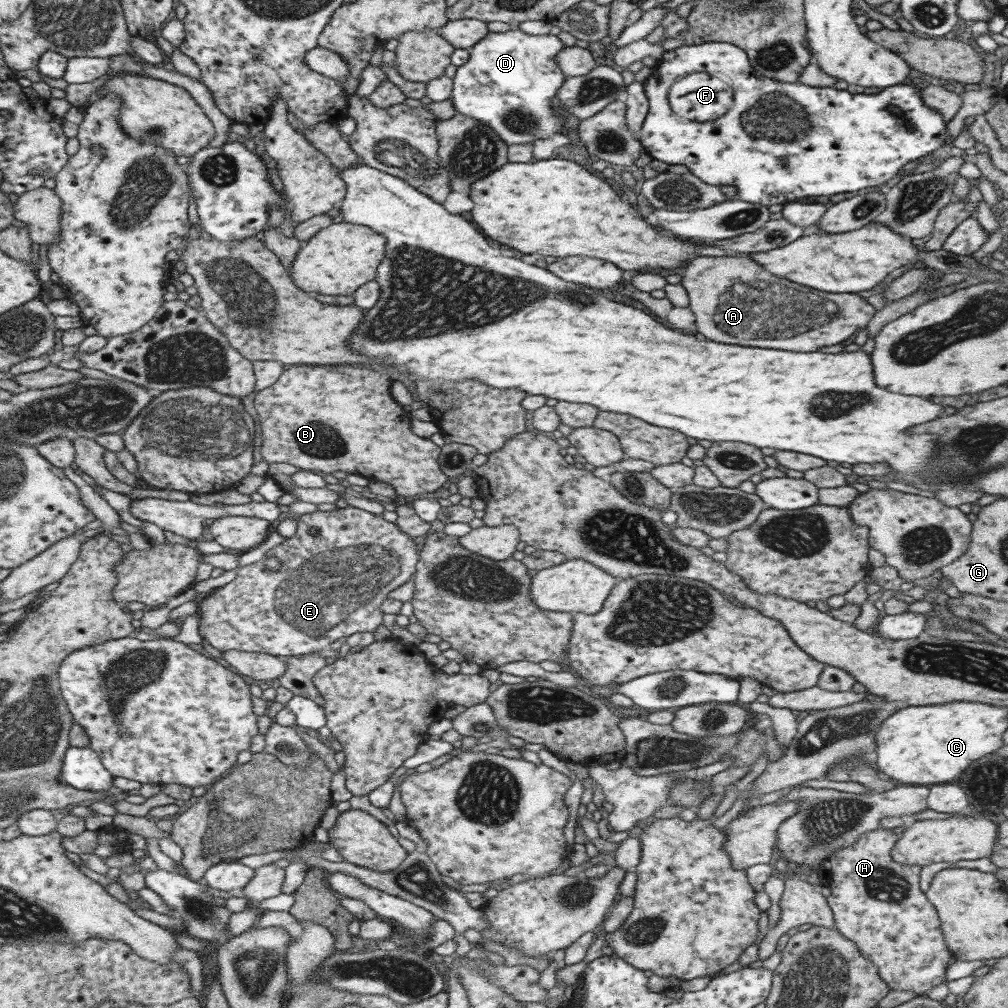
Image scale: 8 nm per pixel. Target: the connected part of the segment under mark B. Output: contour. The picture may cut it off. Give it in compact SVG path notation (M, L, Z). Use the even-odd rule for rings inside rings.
M291 365L284 369L284 372L278 377L278 380L261 391L255 391L254 407L260 417L260 424L262 428L263 442L261 445L261 455L263 460L268 463L286 463L292 464L299 468L299 470L309 470L319 472L320 474L332 474L336 470L342 470L346 474L359 474L369 480L377 480L391 484L395 488L396 495L407 498L408 496L428 496L437 495L438 491L448 476L442 472L439 465L439 456L441 454L441 447L436 445L428 438L420 438L415 435L411 429L411 414L409 410L399 406L392 398L390 392L390 385L392 378L386 372L382 372L380 367L369 368L368 366L354 365Z

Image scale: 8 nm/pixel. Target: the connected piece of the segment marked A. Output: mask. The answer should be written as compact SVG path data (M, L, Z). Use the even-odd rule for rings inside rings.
M746 254L695 258L686 268L682 286L690 297L698 332L724 344L816 352L857 334L877 311L858 293L824 292L773 276Z

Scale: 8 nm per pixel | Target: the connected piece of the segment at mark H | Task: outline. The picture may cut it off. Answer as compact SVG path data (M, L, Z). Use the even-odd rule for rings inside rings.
M894 829L864 832L856 843L840 848L822 860L818 874L830 889L827 903L834 915L834 928L856 943L864 958L871 960L879 968L878 975L892 990L912 990L918 996L928 995L930 987L948 982L946 969L953 954L947 948L942 934L941 922L934 905L920 889L920 865L904 865L892 859L892 848L898 842Z

